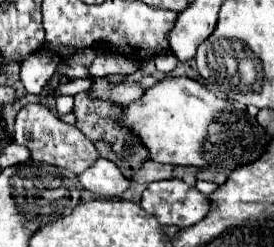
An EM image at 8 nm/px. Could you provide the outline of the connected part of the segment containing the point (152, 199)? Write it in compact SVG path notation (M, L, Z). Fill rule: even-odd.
M180 179L148 183L140 205L162 225L176 225L180 229L196 225L210 211L210 199Z

